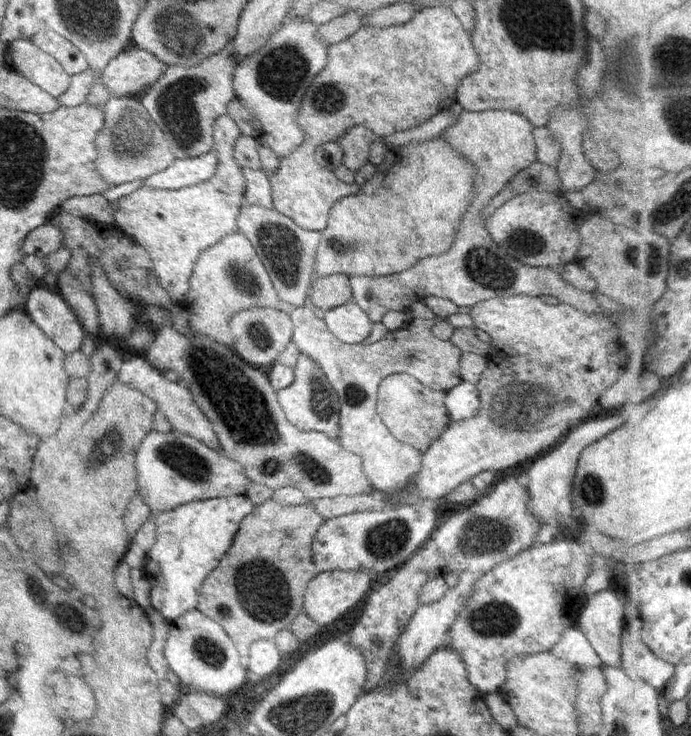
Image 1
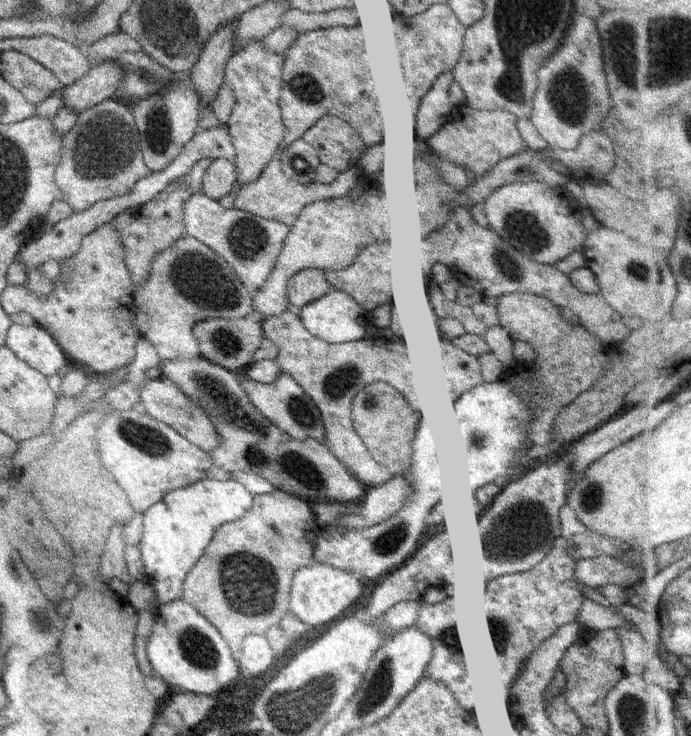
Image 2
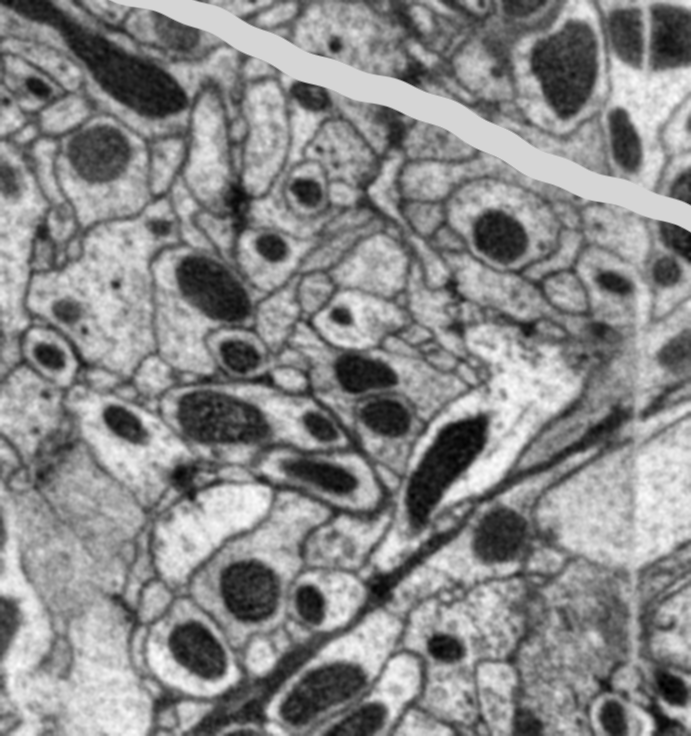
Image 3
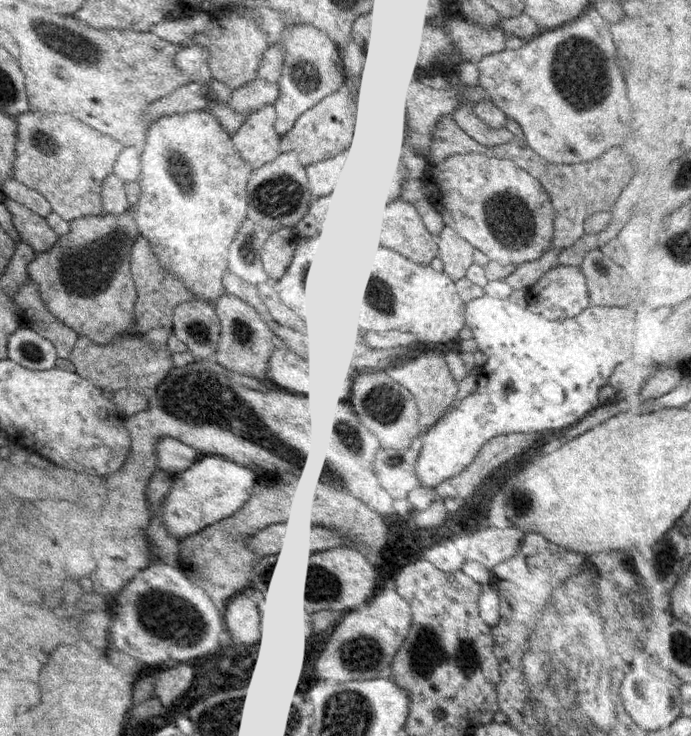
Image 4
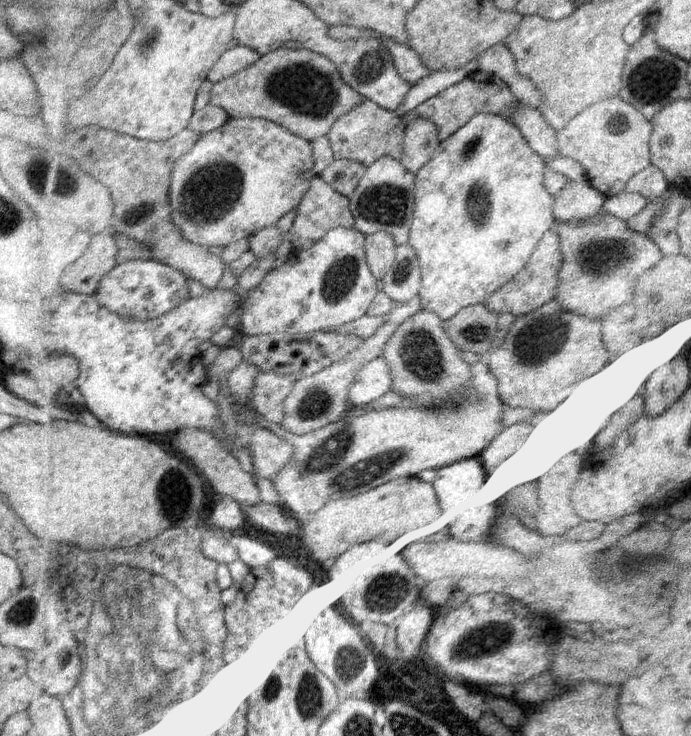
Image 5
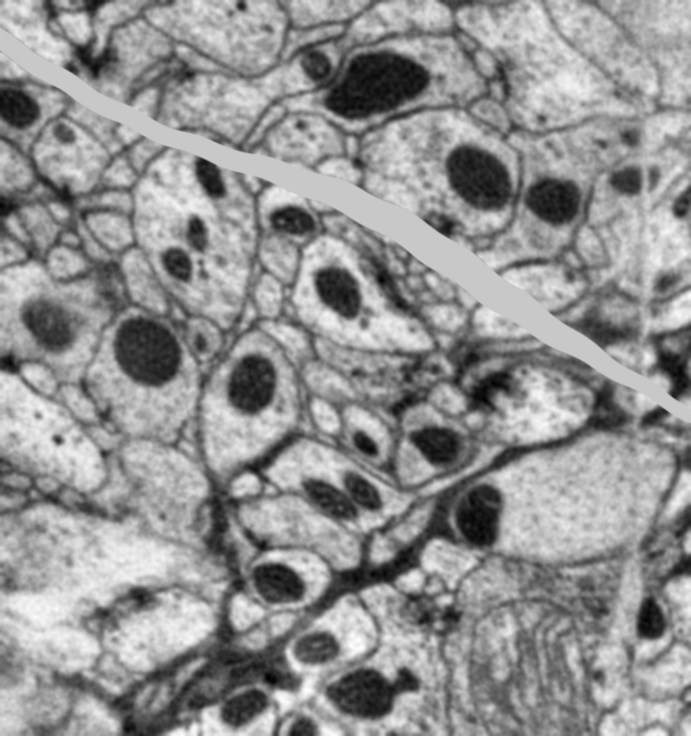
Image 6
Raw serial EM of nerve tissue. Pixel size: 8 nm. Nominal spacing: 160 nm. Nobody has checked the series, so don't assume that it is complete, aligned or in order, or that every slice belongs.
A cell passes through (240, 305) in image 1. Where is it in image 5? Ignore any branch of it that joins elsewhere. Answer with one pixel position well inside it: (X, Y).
(532, 289)

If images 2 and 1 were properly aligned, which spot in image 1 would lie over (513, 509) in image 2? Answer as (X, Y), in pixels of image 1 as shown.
(501, 498)

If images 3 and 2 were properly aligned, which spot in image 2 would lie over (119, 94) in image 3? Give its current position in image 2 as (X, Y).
(115, 87)

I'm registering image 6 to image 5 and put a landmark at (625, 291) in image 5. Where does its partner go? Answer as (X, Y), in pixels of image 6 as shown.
(76, 307)

